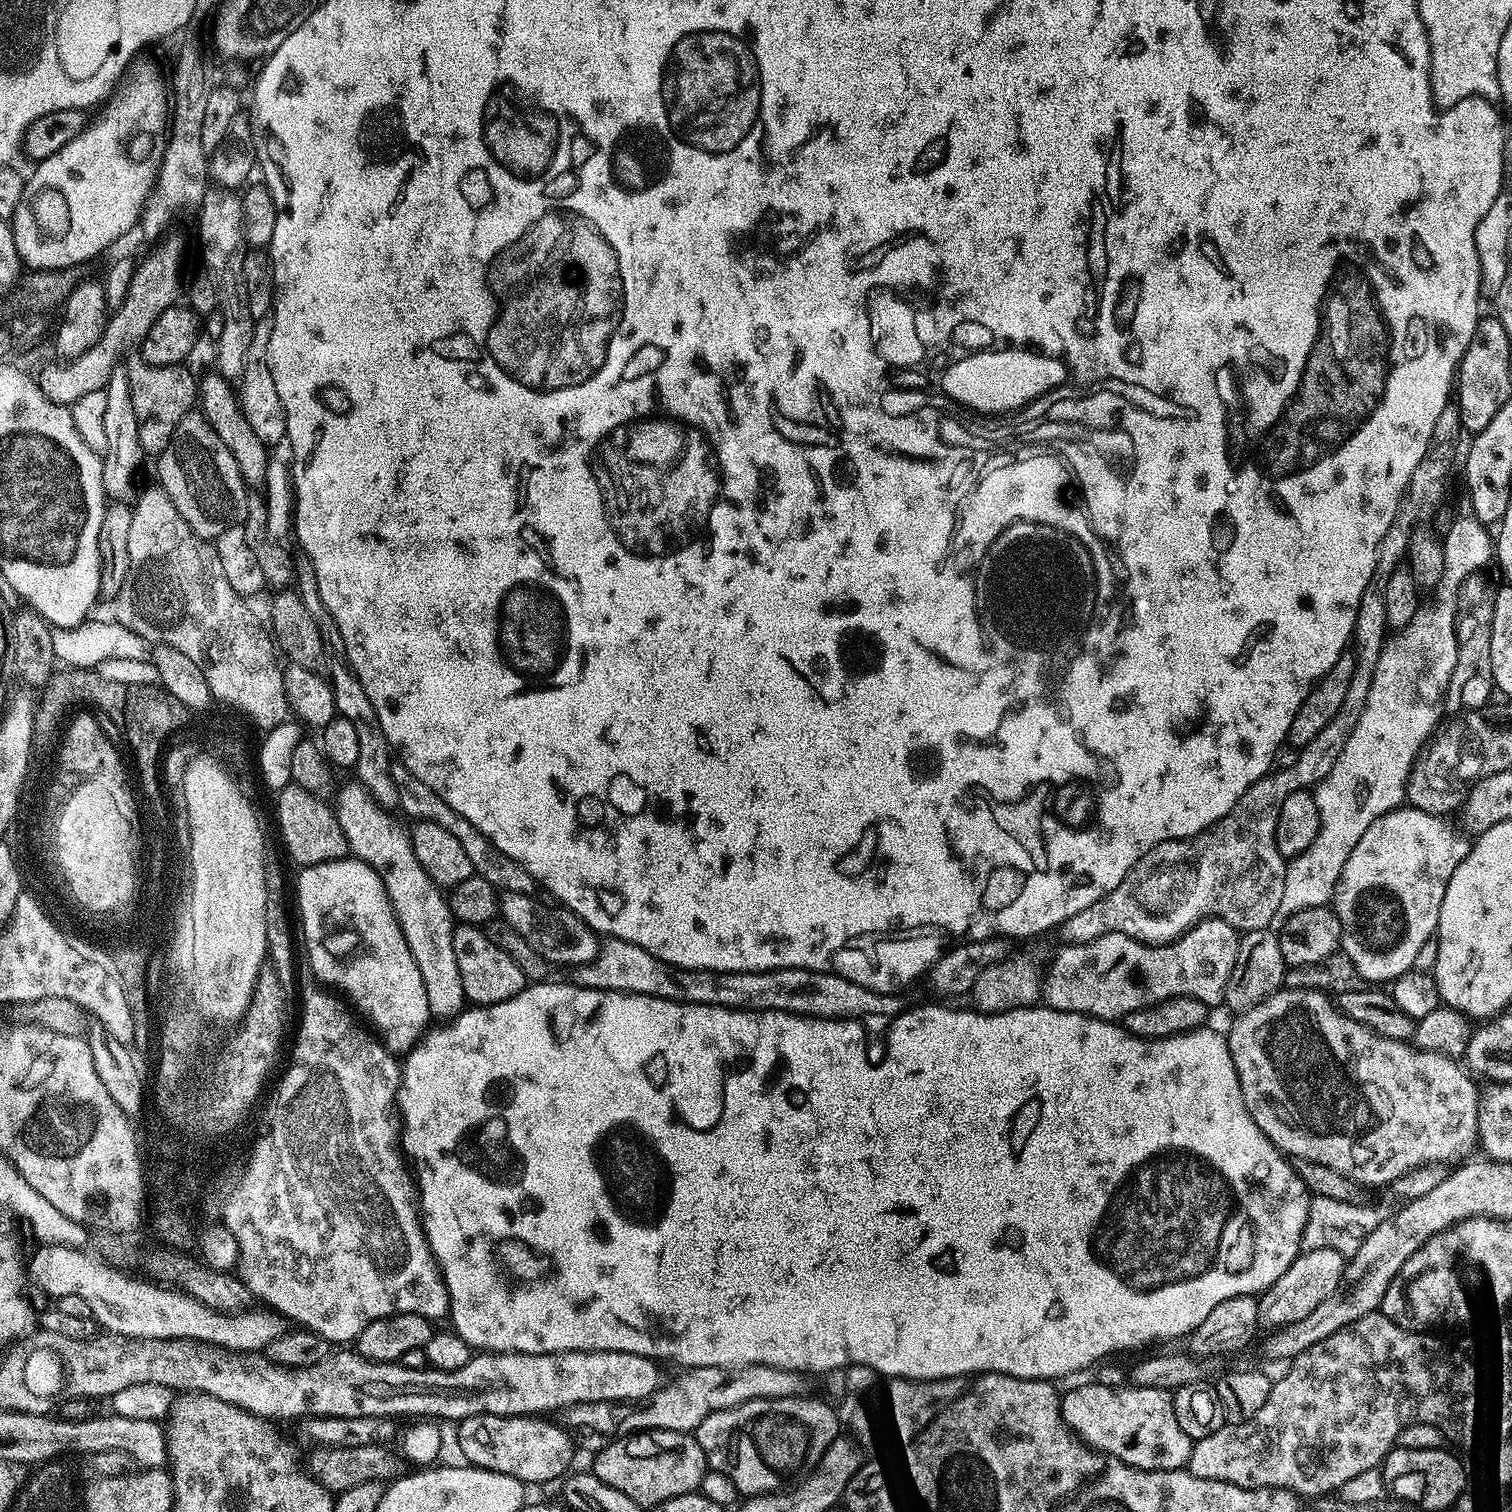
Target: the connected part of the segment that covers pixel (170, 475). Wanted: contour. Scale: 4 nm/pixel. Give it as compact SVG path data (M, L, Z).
M203 412L186 413L155 464L160 475L159 487L164 489L170 502L174 502L174 510L186 518L194 534L212 542L226 530L243 525L248 513L249 485L244 483L234 454L230 454L226 442L214 434L214 426L210 426Z

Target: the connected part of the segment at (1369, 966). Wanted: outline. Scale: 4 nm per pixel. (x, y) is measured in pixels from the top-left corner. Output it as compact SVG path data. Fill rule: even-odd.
M1401 806L1374 818L1366 834L1358 838L1358 846L1350 850L1350 858L1346 858L1346 866L1342 866L1330 907L1340 923L1340 948L1358 970L1361 981L1391 982L1403 972L1413 971L1415 964L1412 963L1419 958L1428 939L1430 944L1436 936L1446 886L1450 886L1454 870L1458 870L1470 847L1469 837L1459 831L1456 833L1448 822L1445 817L1426 814L1426 810Z

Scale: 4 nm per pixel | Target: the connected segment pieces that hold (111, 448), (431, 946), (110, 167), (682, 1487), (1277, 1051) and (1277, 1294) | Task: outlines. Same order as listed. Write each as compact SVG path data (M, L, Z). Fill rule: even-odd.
M117 366L112 371L112 377L104 393L106 394L106 450L102 454L104 495L112 502L128 502L137 495L136 475L140 472L140 459L145 459L146 453L138 442L138 418L134 418L134 402L130 402L130 382L123 367Z
M351 782L334 800L334 811L346 834L349 853L355 859L365 860L382 878L392 903L394 914L414 962L418 962L418 974L426 986L426 1002L429 1017L440 1022L451 1022L464 1011L466 1001L462 990L462 973L454 958L454 921L448 909L448 901L440 885L435 884L422 870L412 849L412 837L402 825L394 822L387 811L376 803L359 782Z
M145 58L137 59L124 73L114 91L103 101L102 107L99 109L101 112L97 114L96 121L94 121L93 124L92 121L85 123L82 131L78 133L73 140L66 142L66 146L62 146L62 150L58 150L58 154L50 154L50 158L39 161L39 163L33 167L36 169L34 169L32 173L27 173L21 200L18 202L18 206L12 214L10 223L12 225L12 233L14 234L14 242L16 243L18 254L20 255L21 261L23 261L29 269L60 269L74 267L76 264L87 265L99 252L106 251L115 240L122 239L135 224L137 227L137 225L141 223L144 207L147 206L148 199L152 196L152 188L155 187L156 179L160 174L166 137L170 131L170 88L166 83L165 73L164 76L160 73L160 68L154 61L144 59Z
M657 1428L631 1434L621 1434L609 1439L608 1444L590 1465L592 1475L606 1486L622 1490L626 1498L634 1498L636 1504L651 1510L655 1504L678 1498L699 1489L706 1471L704 1451L695 1435L687 1432L671 1432Z
M1285 986L1281 988L1279 992L1270 994L1262 1002L1258 1002L1250 1010L1239 1013L1233 1020L1236 1021L1233 1022L1232 1029L1227 1029L1226 1035L1228 1038L1228 1045L1230 1046L1230 1058L1234 1058L1234 1070L1238 1070L1238 1082L1242 1086L1242 1098L1246 1102L1246 1110L1250 1110L1250 1118L1254 1118L1258 1130L1262 1130L1262 1134L1266 1134L1266 1138L1270 1138L1270 1142L1274 1142L1274 1146L1279 1148L1281 1152L1287 1154L1289 1157L1306 1159L1310 1163L1321 1163L1322 1166L1328 1166L1330 1169L1337 1171L1338 1174L1345 1176L1359 1186L1367 1186L1366 1184L1384 1184L1384 1186L1391 1186L1396 1179L1402 1178L1408 1171L1424 1164L1443 1165L1447 1162L1446 1160L1457 1159L1456 1161L1459 1161L1461 1158L1468 1156L1466 1154L1471 1150L1472 1146L1475 1147L1477 1145L1478 1137L1476 1135L1476 1123L1478 1122L1478 1106L1480 1105L1478 1084L1475 1084L1477 1081L1473 1079L1463 1067L1460 1069L1459 1066L1456 1065L1459 1063L1451 1056L1444 1056L1441 1052L1427 1052L1424 1048L1417 1048L1411 1043L1402 1040L1391 1040L1385 1036L1380 1036L1377 1032L1370 1031L1365 1024L1359 1024L1354 1018L1350 1018L1346 1013L1340 1011L1329 993L1317 992L1315 988L1290 988Z
M1333 1248L1304 1250L1295 1262L1265 1290L1259 1293L1256 1302L1256 1322L1261 1329L1273 1330L1304 1319L1328 1294L1336 1288L1344 1270L1345 1257L1338 1255Z

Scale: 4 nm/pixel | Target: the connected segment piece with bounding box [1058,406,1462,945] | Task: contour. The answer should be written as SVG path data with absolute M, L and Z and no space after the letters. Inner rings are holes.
M1446 407L1442 414L1438 414L1432 445L1426 450L1422 462L1414 466L1414 474L1410 474L1400 513L1394 518L1390 530L1386 530L1386 538L1382 538L1374 572L1362 594L1362 602L1358 602L1356 607L1350 641L1350 652L1356 657L1356 665L1342 710L1338 710L1333 720L1326 722L1326 730L1322 730L1318 738L1299 749L1297 756L1300 757L1289 768L1277 767L1254 782L1254 786L1250 786L1250 790L1246 790L1235 806L1207 832L1199 832L1187 840L1167 840L1151 848L1131 868L1126 878L1110 890L1110 894L1098 898L1094 906L1078 910L1078 914L1060 925L1058 935L1061 941L1088 944L1094 938L1102 938L1102 934L1121 932L1146 944L1166 944L1179 940L1188 929L1205 918L1225 920L1241 934L1269 927L1276 920L1288 869L1276 841L1276 823L1282 802L1286 802L1290 794L1311 789L1330 774L1334 762L1338 762L1338 754L1342 754L1342 746L1346 746L1346 738L1354 730L1358 718L1362 718L1366 694L1370 694L1370 682L1374 682L1374 666L1390 632L1384 597L1386 582L1390 582L1390 574L1394 574L1408 551L1408 537L1418 524L1416 518L1426 515L1443 498L1448 471L1456 460L1456 439L1459 436L1462 436L1459 407Z

